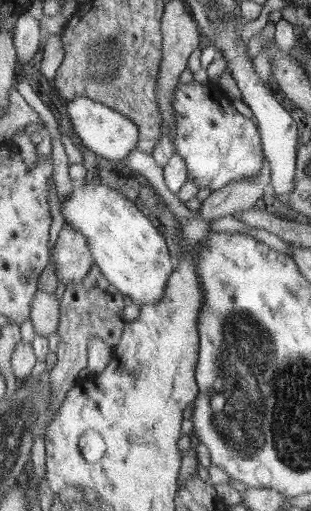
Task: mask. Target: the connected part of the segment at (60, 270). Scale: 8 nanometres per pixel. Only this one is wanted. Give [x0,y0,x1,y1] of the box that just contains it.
[53,223,95,287]

